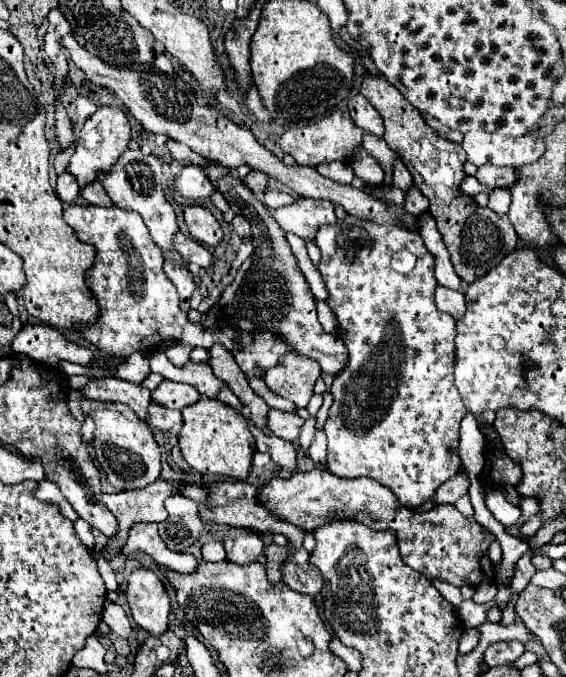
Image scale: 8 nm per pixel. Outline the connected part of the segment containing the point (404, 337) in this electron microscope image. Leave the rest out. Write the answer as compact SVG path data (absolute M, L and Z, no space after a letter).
M348 216L346 220L338 220L336 226L322 226L318 230L316 244L322 250L322 260L320 260L318 270L324 278L326 288L328 288L326 304L330 306L330 310L338 318L338 336L344 340L344 344L348 348L348 354L350 354L348 356L348 366L334 376L334 382L332 382L332 388L330 388L330 392L334 396L334 402L330 406L328 420L324 424L324 430L328 434L328 456L326 456L328 458L328 468L330 468L332 474L342 476L342 478L368 476L368 478L380 482L382 486L390 488L396 494L396 498L400 500L402 506L416 508L416 506L428 502L432 498L434 490L460 470L460 458L456 454L456 446L458 446L460 420L466 416L466 406L460 398L460 392L454 386L456 322L450 314L444 314L436 308L434 292L436 292L438 282L434 278L434 258L428 252L428 248L424 246L420 234L404 230L396 224L376 224L376 222L368 222L368 220L360 220L360 218L352 218L352 216Z

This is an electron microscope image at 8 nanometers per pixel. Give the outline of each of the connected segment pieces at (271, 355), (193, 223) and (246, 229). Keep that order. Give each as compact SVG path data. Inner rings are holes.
M262 332L254 336L240 334L240 336L242 336L240 340L242 346L240 350L234 352L234 360L238 362L238 366L246 376L262 376L266 368L278 364L280 356L292 352L292 348L288 348L284 340L274 338L274 334L270 332Z
M198 204L184 206L184 220L194 240L204 242L208 246L216 246L222 242L224 238L222 226L208 208L198 206Z
M236 216L236 218L232 220L232 226L234 226L234 232L236 232L240 238L250 238L250 224L248 224L246 218Z

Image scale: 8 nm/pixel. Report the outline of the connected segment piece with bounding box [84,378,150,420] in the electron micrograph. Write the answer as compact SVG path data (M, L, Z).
M96 378L84 388L84 394L90 400L100 400L100 402L122 402L128 404L138 418L146 420L148 418L148 400L150 400L150 390L118 380L118 378Z

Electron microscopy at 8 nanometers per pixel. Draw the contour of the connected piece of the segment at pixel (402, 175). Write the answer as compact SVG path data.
M400 158L396 160L396 166L394 166L394 174L392 174L392 184L394 186L398 186L400 190L404 190L404 192L408 192L410 188L412 188L412 176L408 174L408 170L406 170L406 166L400 162Z

